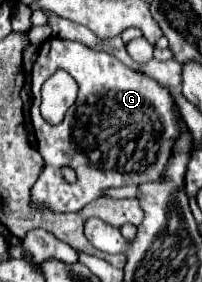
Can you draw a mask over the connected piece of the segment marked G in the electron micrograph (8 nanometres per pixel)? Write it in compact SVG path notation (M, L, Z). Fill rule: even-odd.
M49 38L41 44L39 56L33 64L31 72L31 94L33 94L33 106L31 106L31 124L35 128L37 138L37 150L43 156L43 170L33 186L33 202L37 206L45 204L53 212L78 212L84 206L99 198L109 188L119 188L129 182L135 182L135 186L147 184L147 182L159 181L162 177L169 158L173 154L173 146L179 138L179 124L175 122L175 102L169 92L169 88L157 84L145 74L139 74L125 64L121 64L113 54L99 52L93 48L87 48L73 40L63 38ZM57 70L67 70L79 84L79 98L77 102L67 110L67 116L61 124L49 126L41 118L41 88L45 80ZM61 168L71 168L77 174L77 180L69 184L61 174Z

